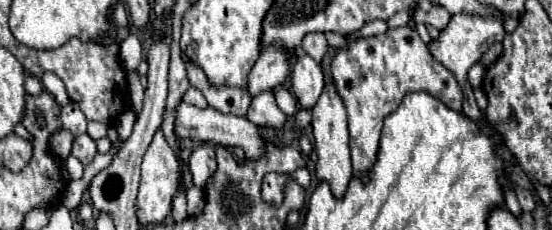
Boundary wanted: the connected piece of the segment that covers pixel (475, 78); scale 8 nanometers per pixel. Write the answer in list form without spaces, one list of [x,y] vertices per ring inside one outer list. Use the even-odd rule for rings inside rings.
[[[475,63],[475,65],[469,69],[469,83],[471,83],[473,89],[479,89],[479,87],[481,87],[483,71],[485,71],[485,67],[483,67],[481,63]]]

